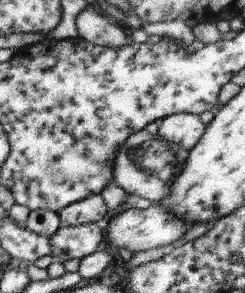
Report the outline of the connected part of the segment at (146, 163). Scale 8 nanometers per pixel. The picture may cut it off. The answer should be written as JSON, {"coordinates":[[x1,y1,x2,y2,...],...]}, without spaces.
{"coordinates":[[141,129,139,132,127,136,117,149,111,163,112,178,114,183,127,194,135,194,152,203,162,202,174,176,177,176,181,170,187,153,185,149,176,144,167,143,166,140,160,139,156,135,150,135]]}

